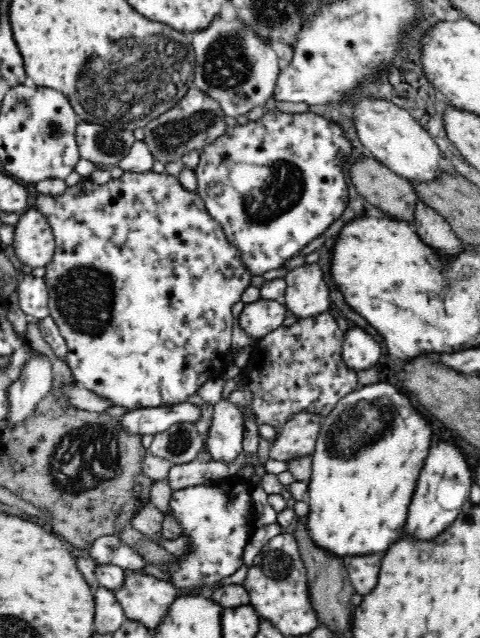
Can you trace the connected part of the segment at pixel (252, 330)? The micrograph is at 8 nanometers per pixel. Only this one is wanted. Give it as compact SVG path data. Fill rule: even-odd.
M258 299L245 303L236 322L245 330L248 336L262 338L282 325L285 318L283 302L280 300Z

